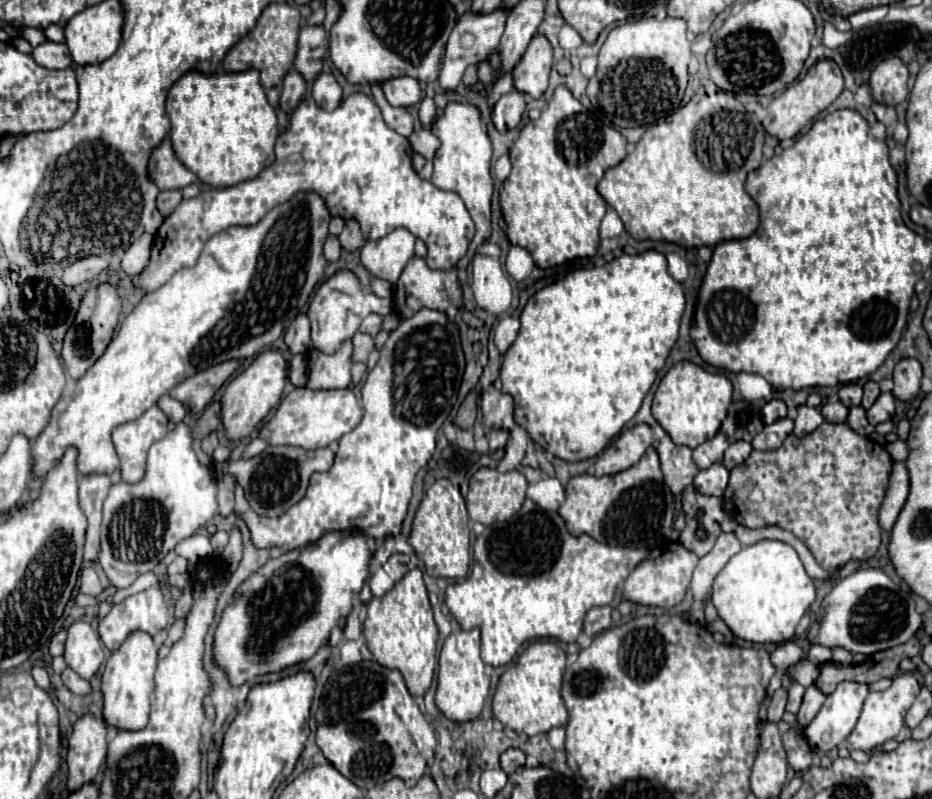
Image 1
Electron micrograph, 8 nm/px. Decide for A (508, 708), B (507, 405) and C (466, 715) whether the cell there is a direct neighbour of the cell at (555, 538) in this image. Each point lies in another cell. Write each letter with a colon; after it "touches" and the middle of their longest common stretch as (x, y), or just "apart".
A: touches (534, 640)
B: apart
C: touches (480, 641)

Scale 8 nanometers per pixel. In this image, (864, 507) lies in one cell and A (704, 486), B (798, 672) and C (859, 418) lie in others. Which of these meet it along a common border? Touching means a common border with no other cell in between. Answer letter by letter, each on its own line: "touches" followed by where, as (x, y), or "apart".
A: touches (727, 483)
B: apart
C: touches (855, 430)

